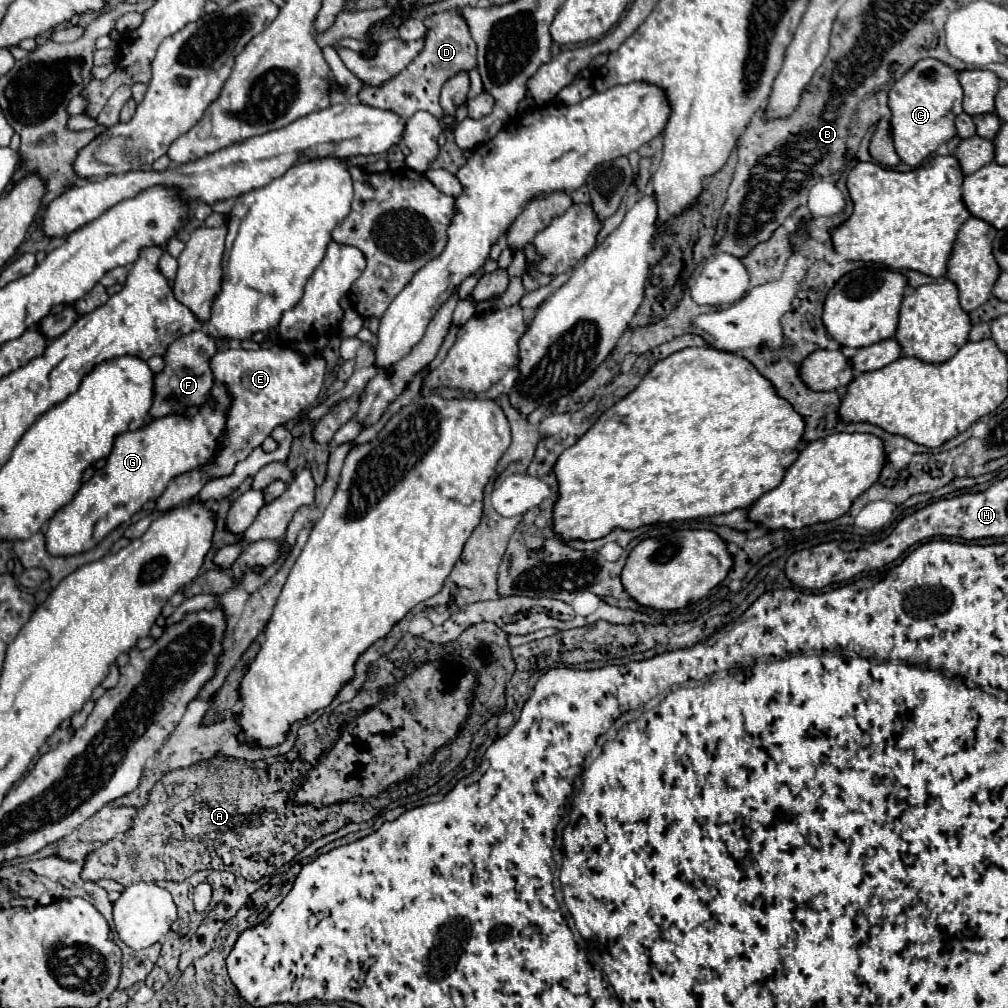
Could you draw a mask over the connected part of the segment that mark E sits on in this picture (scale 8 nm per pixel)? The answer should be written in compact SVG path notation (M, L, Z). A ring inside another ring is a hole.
M271 346L261 350L243 350L243 348L229 348L225 352L217 352L209 360L211 372L215 380L223 382L233 398L229 414L227 414L227 428L225 436L221 438L223 448L217 452L211 464L205 468L185 472L171 480L167 490L157 500L155 510L167 512L171 508L183 506L193 502L203 488L203 484L217 476L227 476L233 472L233 466L249 456L249 452L273 432L273 428L287 424L289 420L297 418L305 408L313 406L319 396L319 390L323 386L323 372L325 372L325 360L319 356L313 356L309 362L301 360L299 352L293 352L285 346Z

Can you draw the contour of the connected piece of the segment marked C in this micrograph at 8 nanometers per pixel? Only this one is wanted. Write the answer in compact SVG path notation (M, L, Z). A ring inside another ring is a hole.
M935 58L919 60L893 84L889 90L891 138L903 164L919 166L931 152L937 150L939 144L949 142L955 136L953 120L963 112L961 100L963 88L959 84L959 74Z

